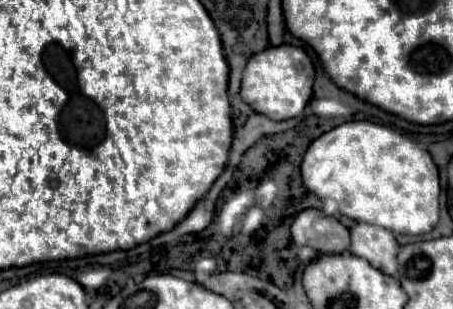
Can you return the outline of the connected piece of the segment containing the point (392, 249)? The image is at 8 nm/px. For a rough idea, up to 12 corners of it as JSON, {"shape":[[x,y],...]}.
{"shape":[[358,222],[350,252],[398,272],[398,242],[386,228]]}

